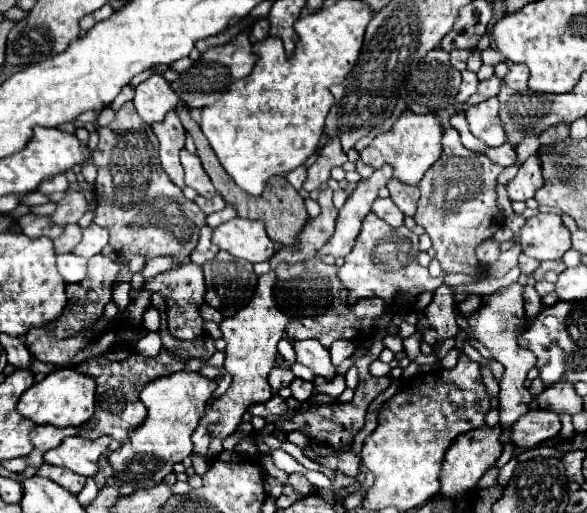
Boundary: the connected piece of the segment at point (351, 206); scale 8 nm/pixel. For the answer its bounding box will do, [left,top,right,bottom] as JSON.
[317,164,393,258]

